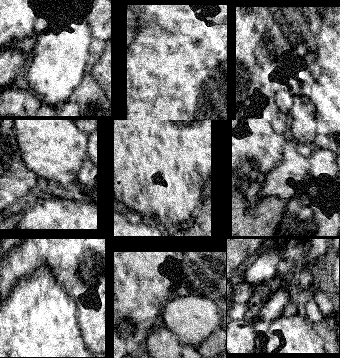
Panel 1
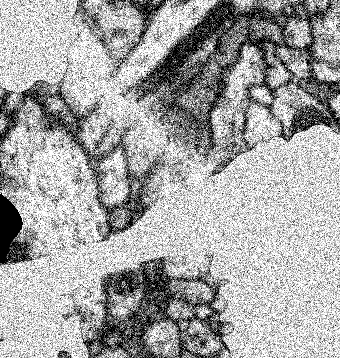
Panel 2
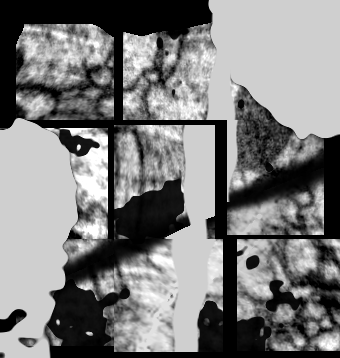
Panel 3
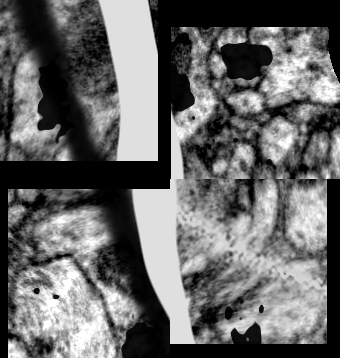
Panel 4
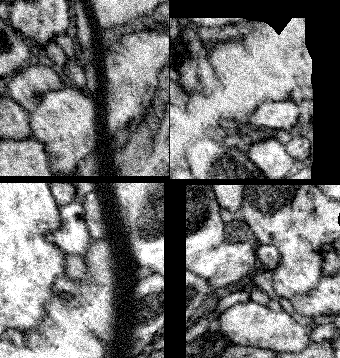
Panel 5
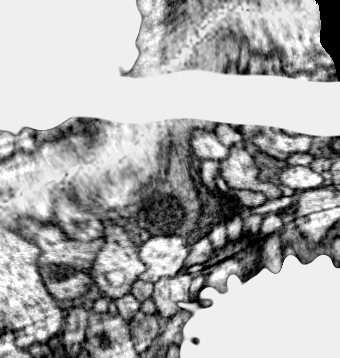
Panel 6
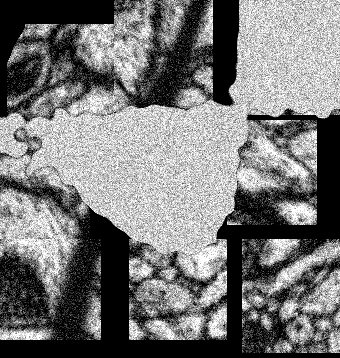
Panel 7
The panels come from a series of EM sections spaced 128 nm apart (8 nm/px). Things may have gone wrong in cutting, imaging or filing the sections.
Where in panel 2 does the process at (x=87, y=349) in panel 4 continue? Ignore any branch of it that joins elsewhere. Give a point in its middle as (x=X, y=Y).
(x=36, y=249)

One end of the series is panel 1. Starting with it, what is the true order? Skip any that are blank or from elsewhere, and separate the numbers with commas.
1, 4, 3, 6, 7, 2, 5

